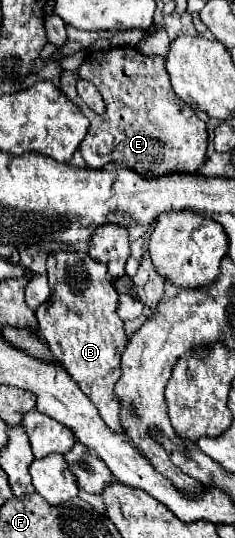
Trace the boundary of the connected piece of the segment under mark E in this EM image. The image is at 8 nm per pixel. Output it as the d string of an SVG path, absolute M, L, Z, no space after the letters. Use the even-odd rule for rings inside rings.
M116 47L106 51L92 51L84 63L78 67L78 71L62 71L60 75L60 91L66 93L90 119L90 131L86 139L80 145L80 153L88 167L104 167L104 163L126 163L132 171L138 171L146 177L158 177L158 175L172 175L172 173L196 173L204 161L206 161L206 147L208 147L208 133L206 123L198 119L196 111L188 105L184 105L172 91L164 59L162 57L148 57L132 47ZM86 79L96 85L96 89L102 93L102 99L106 103L106 115L96 115L88 105L78 97L76 93L76 81Z

